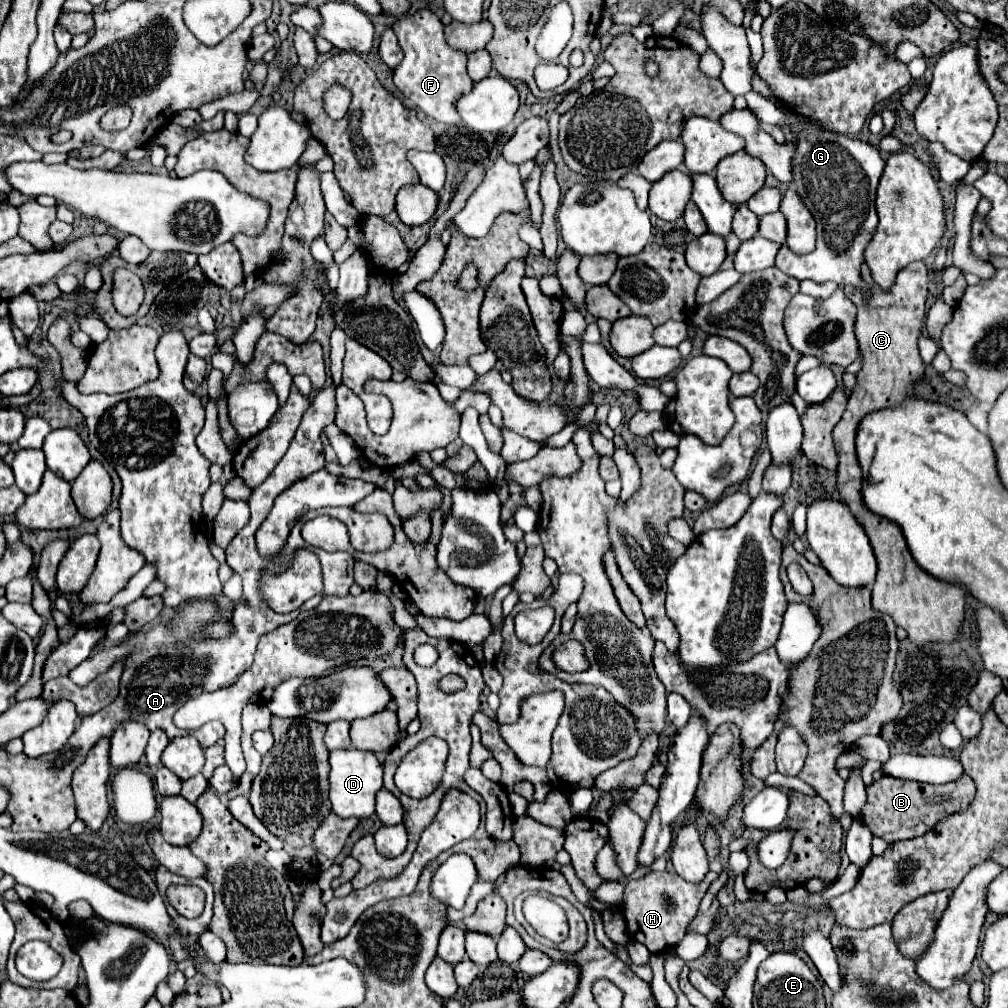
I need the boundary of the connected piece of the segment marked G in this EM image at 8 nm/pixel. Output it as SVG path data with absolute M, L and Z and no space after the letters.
M796 114L790 116L796 118L794 128L798 130L796 152L792 158L792 186L796 194L800 194L804 206L812 212L812 216L816 216L818 242L816 250L806 256L780 250L776 266L798 280L832 280L836 284L860 286L866 292L866 284L860 278L860 264L864 262L864 248L878 224L874 198L884 170L884 160L870 142L830 132Z

